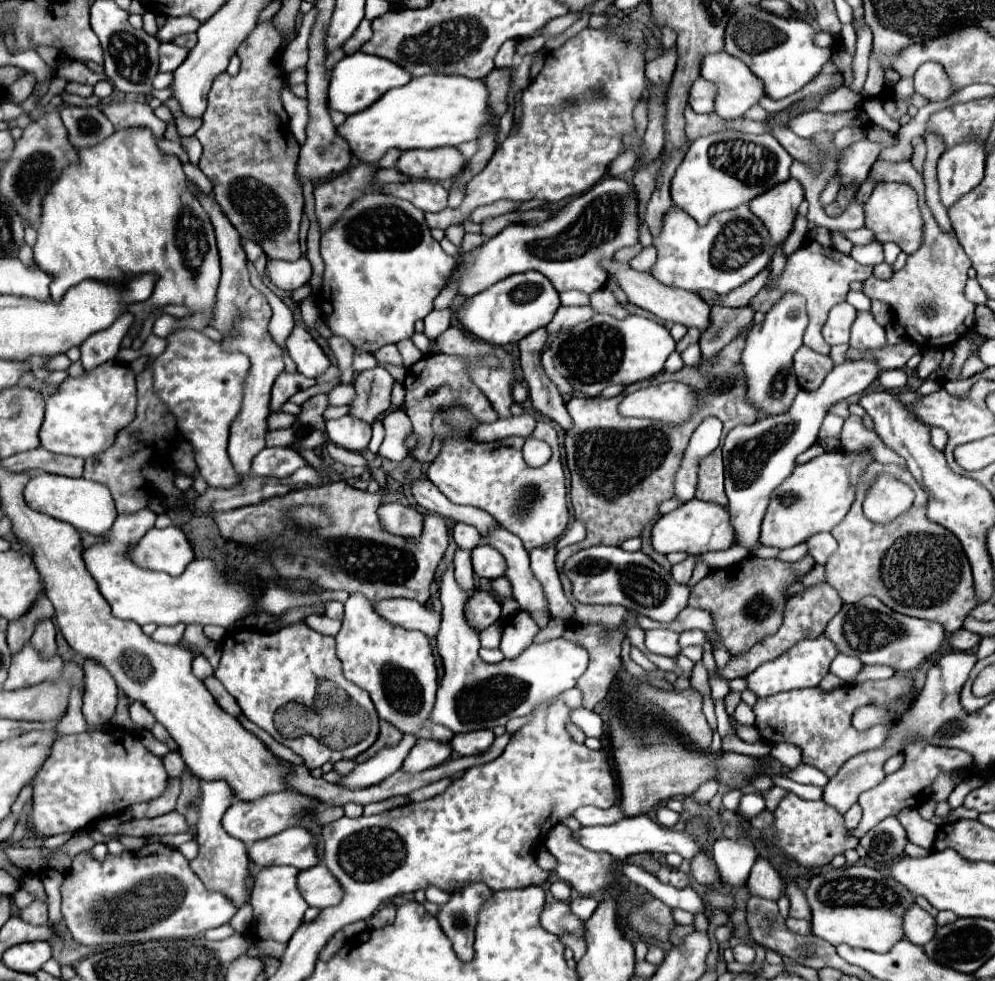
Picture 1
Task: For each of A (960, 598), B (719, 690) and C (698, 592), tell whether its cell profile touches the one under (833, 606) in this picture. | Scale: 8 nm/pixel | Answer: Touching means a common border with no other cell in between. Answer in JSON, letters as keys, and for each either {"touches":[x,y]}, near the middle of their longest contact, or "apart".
{"A":{"touches":[836,591]},"B":{"touches":[721,678]},"C":{"touches":[767,634]}}

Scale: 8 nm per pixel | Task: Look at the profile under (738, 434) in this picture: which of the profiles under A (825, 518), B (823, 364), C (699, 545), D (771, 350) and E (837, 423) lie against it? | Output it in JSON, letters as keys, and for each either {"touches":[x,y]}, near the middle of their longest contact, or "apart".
{"A":{"touches":[768,503]},"B":{"touches":[821,384]},"C":{"touches":[730,524]},"D":{"touches":[785,410]},"E":{"touches":[820,426]}}

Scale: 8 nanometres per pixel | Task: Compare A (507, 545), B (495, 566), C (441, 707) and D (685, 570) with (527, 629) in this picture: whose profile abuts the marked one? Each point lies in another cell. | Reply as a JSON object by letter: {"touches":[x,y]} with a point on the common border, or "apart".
{"A":{"touches":[526,611]},"B":"apart","C":{"touches":[519,654]},"D":"apart"}

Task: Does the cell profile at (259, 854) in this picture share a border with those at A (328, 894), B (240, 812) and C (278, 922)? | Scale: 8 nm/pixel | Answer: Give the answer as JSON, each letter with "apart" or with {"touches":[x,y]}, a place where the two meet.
{"A":{"touches":[309,866]},"B":{"touches":[272,835]},"C":{"touches":[281,865]}}

